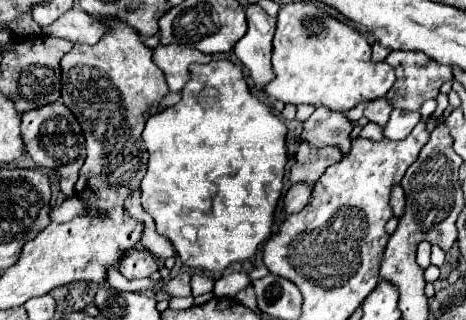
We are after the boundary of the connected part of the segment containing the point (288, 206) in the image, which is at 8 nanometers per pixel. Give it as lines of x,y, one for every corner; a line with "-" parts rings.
292,184
284,196
284,210
286,214
294,214
298,210
302,210
312,194
312,186
310,184

